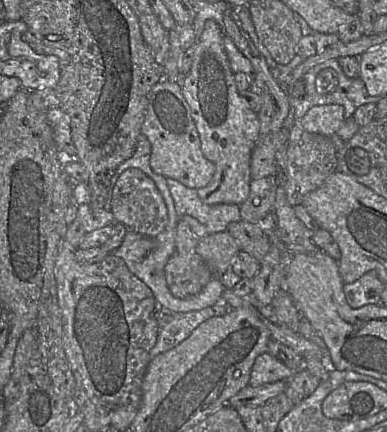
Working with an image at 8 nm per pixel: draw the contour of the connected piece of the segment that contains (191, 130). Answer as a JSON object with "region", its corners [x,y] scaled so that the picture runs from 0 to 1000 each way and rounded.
{"region":[[[421,183],[393,201],[364,308],[390,333],[388,387],[401,400],[496,438],[525,435],[545,419],[558,389],[522,354],[514,310],[463,188]]]}

